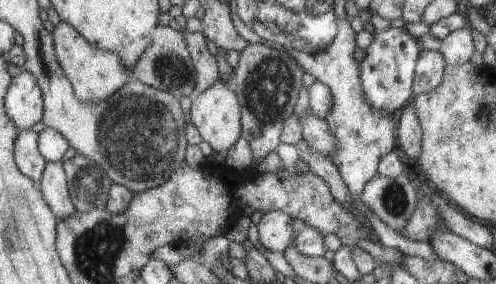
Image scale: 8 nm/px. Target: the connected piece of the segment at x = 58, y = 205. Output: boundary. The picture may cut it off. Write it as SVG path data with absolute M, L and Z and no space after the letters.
M50 161L46 165L39 184L48 204L53 208L60 220L75 215L77 206L69 189L64 161Z

